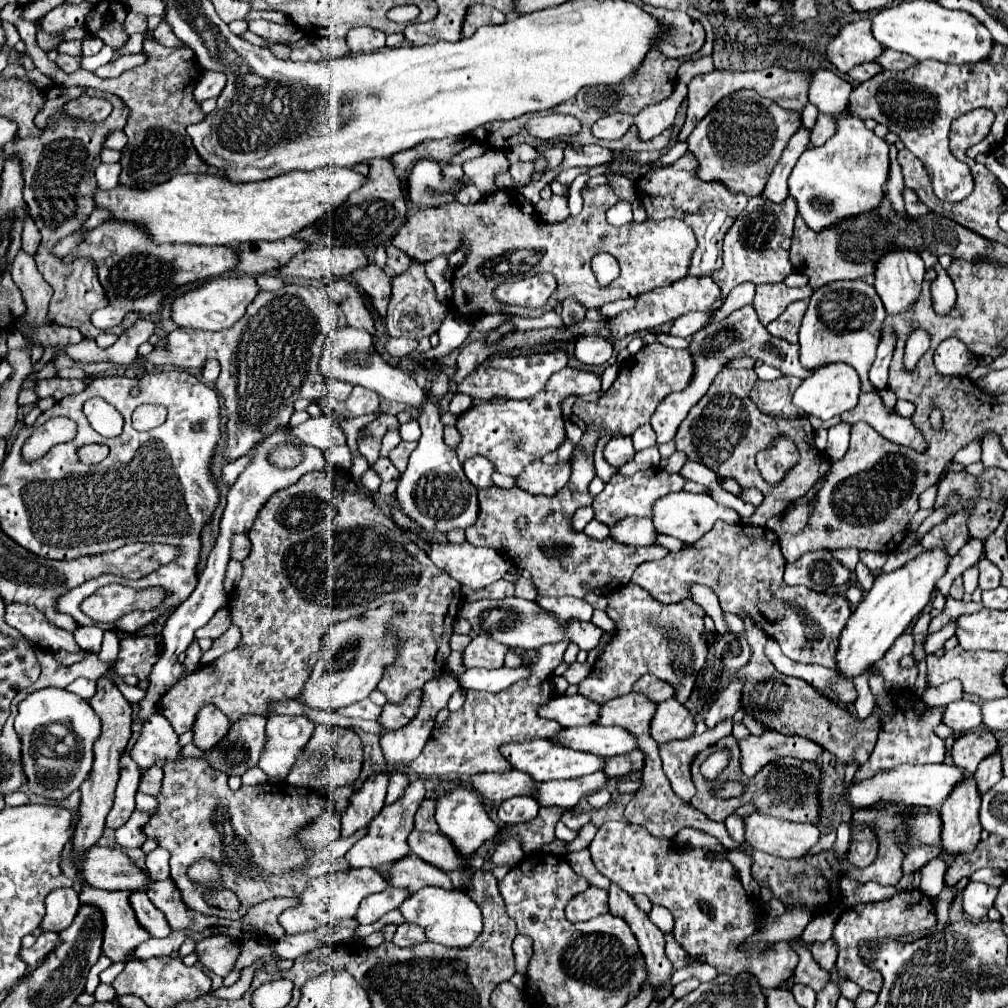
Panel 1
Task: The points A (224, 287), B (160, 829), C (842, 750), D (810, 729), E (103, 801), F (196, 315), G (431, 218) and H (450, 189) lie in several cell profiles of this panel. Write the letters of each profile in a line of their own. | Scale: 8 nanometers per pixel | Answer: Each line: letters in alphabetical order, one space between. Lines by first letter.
A F
B
C D
E
G
H

